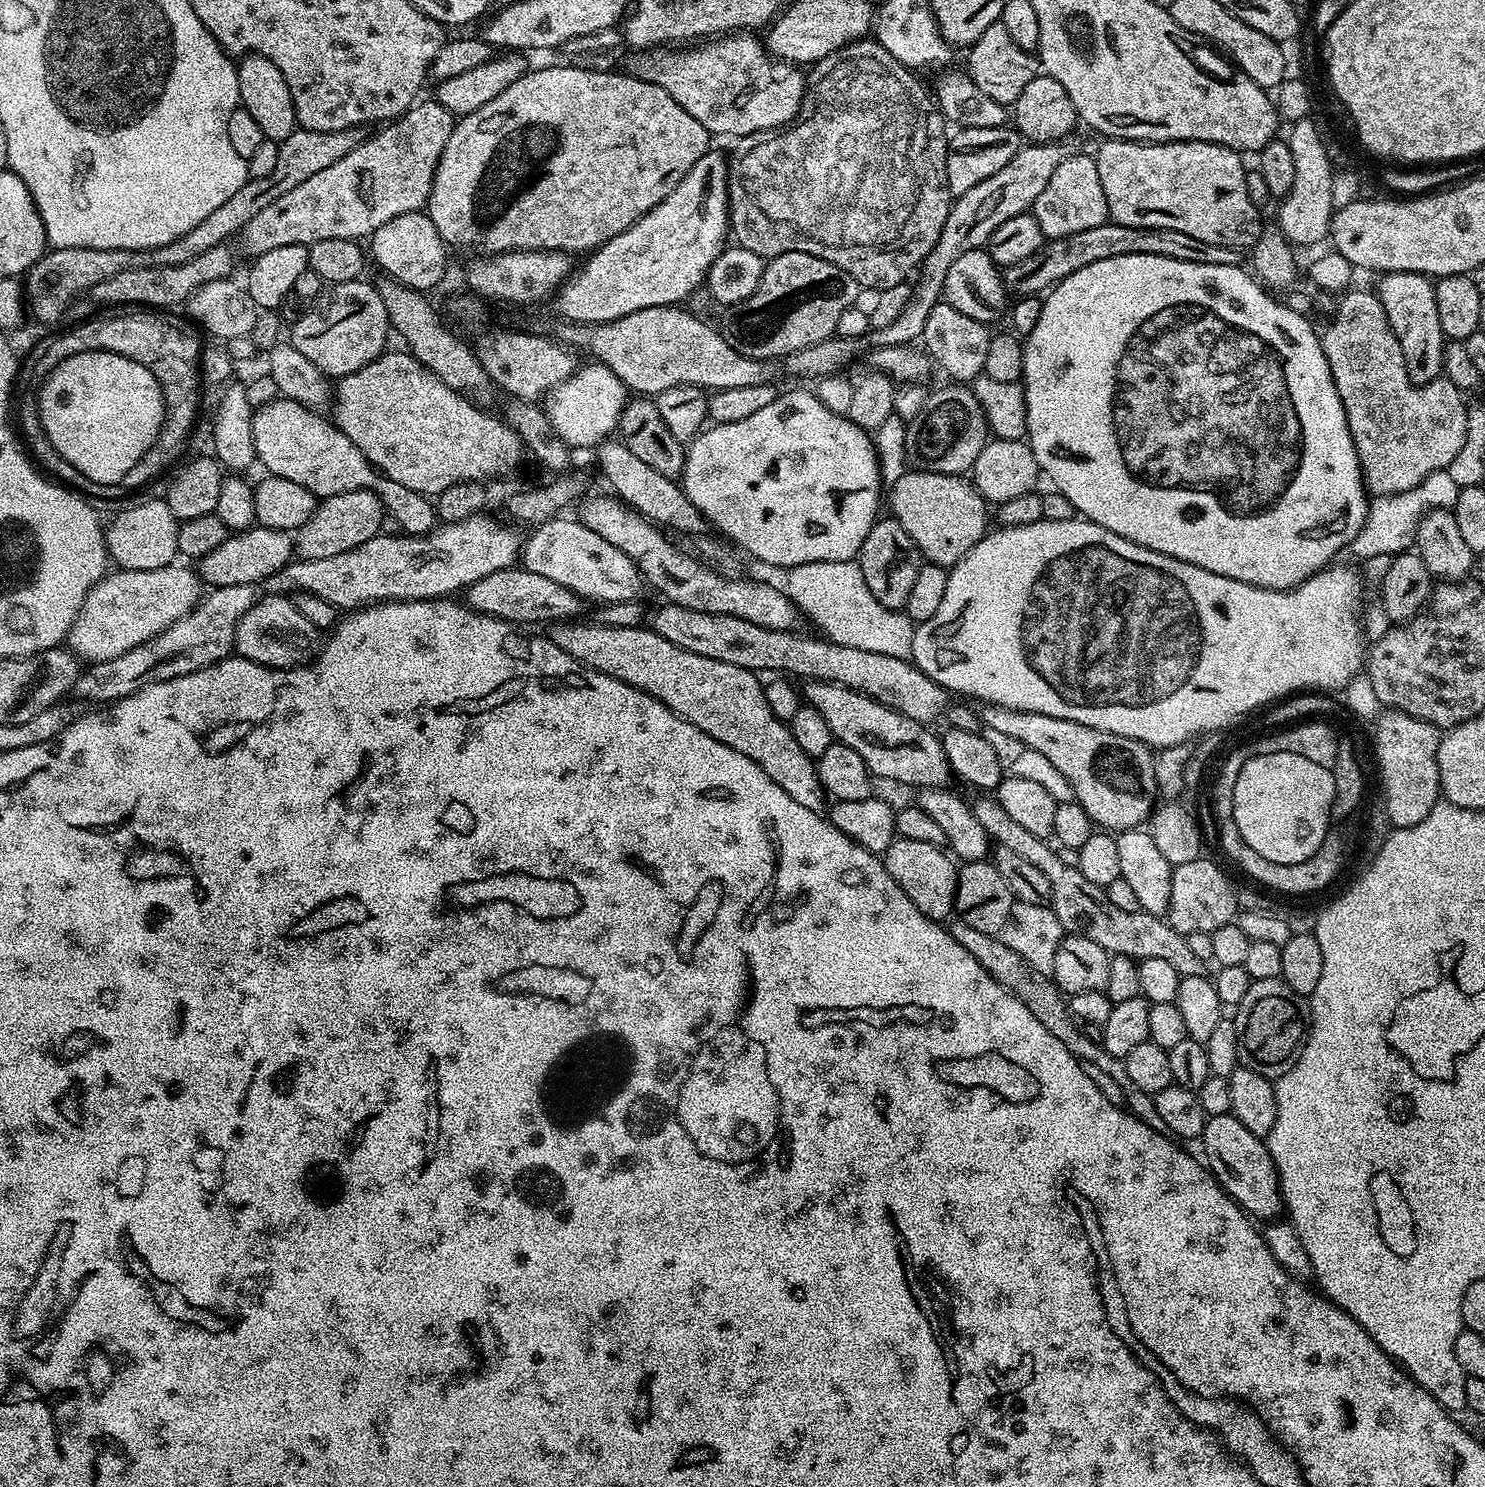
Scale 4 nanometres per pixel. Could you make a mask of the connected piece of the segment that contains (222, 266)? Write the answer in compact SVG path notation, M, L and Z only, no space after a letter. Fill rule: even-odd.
M227 243L219 244L178 266L150 266L122 270L122 274L114 274L114 278L106 278L106 282L98 282L98 286L92 288L91 299L110 304L106 306L143 306L151 310L175 309L172 308L175 304L183 305L206 283L227 280L233 275L232 267L235 266L236 260L228 247Z

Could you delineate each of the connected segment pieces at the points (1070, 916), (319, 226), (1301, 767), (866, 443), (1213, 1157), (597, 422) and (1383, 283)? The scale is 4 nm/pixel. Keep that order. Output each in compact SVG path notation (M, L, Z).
M980 794L977 796L980 797L971 801L972 813L974 818L978 818L982 830L986 830L989 841L995 842L1006 850L1014 850L1014 854L1026 858L1026 862L1030 862L1030 866L1038 866L1038 870L1042 870L1042 874L1046 874L1046 882L1050 882L1050 894L1052 895L1050 907L1065 933L1090 938L1090 942L1098 942L1098 946L1102 946L1112 956L1131 956L1137 962L1146 958L1163 958L1165 962L1170 962L1170 966L1174 966L1174 970L1178 970L1181 976L1205 975L1205 960L1198 958L1198 954L1193 954L1190 951L1188 937L1178 934L1178 930L1171 928L1165 917L1155 916L1149 912L1118 910L1118 906L1114 906L1114 902L1108 900L1105 889L1094 886L1094 882L1088 881L1074 866L1065 866L1062 858L1058 858L1056 848L1048 840L1030 834L1030 830L1022 830L1022 825L1019 822L1014 822L1014 818L1010 818L1010 814L1006 814L1006 810L1002 810L1000 803L991 795Z
M435 99L417 102L395 120L385 123L383 127L369 135L346 158L334 162L334 166L326 166L326 170L318 170L311 178L306 178L299 186L294 186L282 198L274 198L270 206L262 206L250 222L238 233L240 248L248 255L255 258L266 254L266 250L275 250L277 246L294 246L322 242L322 238L346 238L359 241L360 236L371 237L378 230L378 226L386 226L390 218L398 218L398 214L419 212L427 205L428 195L434 182L434 174L438 162L442 158L442 150L452 133L454 117Z
M1297 754L1259 755L1246 762L1246 766L1242 766L1238 782L1234 782L1234 822L1246 846L1267 856L1272 864L1305 864L1330 834L1328 820L1333 819L1334 796L1335 778L1332 768L1318 766L1317 763Z
M781 391L776 400L770 402L770 406L758 410L755 414L750 414L750 418L742 418L742 422L705 427L700 435L687 445L684 454L682 491L690 498L694 507L703 512L705 521L711 527L713 524L717 528L715 531L721 537L727 538L729 541L736 540L735 547L741 553L743 553L742 551L749 552L754 559L761 560L764 564L773 564L774 567L781 568L781 570L787 570L806 562L856 560L859 557L862 542L866 542L866 534L870 534L873 524L878 519L876 510L880 506L880 490L882 490L882 483L873 437L865 429L858 427L853 420L849 420L847 416L834 414L834 410L827 408L811 391Z
M1218 1114L1209 1116L1206 1122L1203 1144L1203 1159L1208 1171L1249 1217L1272 1222L1279 1217L1276 1216L1279 1212L1281 1215L1284 1199L1280 1197L1280 1179L1268 1153L1267 1143L1261 1137L1250 1134L1250 1130L1246 1130L1238 1118L1230 1114Z
M590 363L585 368L584 365L577 367L566 382L558 382L542 401L553 433L573 450L592 450L607 441L611 437L608 435L617 431L622 410L630 399L630 389L605 364Z
M1386 272L1379 277L1380 285L1374 288L1386 310L1386 318L1402 346L1402 354L1406 358L1406 370L1416 384L1429 384L1432 380L1441 379L1444 371L1444 348L1446 337L1442 330L1442 322L1438 322L1438 298L1435 283L1429 277L1417 272Z

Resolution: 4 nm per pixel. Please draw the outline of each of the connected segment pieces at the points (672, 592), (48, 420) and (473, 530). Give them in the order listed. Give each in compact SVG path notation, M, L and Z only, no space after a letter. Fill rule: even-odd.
M612 494L607 495L579 501L580 523L594 530L598 538L606 538L610 546L618 546L622 554L630 557L641 577L646 578L647 583L649 580L664 595L663 599L667 603L680 604L683 608L693 608L699 612L713 612L716 616L746 618L746 622L754 622L770 630L787 632L797 627L798 609L787 591L780 589L779 592L774 585L759 584L756 580L732 580L736 578L715 572L681 545L680 549L674 541L667 540L659 527L633 512L623 500Z
M75 353L47 373L40 388L41 424L49 442L62 459L73 464L74 469L105 486L123 485L126 474L151 450L160 439L166 415L164 395L154 374L145 364L134 362L120 353Z
M481 514L471 516L462 522L444 524L426 536L385 536L379 534L369 541L362 542L354 549L337 554L332 558L317 560L293 559L278 574L266 581L266 588L272 594L295 594L309 592L326 602L330 602L337 610L355 610L373 602L390 600L434 600L448 598L459 590L467 590L478 578L486 578L486 574L494 574L503 568L511 568L517 563L522 552L522 536L512 528L499 524L492 516Z

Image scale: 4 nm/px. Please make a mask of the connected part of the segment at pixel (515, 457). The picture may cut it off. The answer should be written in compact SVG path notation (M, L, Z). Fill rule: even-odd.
M385 350L378 358L374 358L374 362L362 366L362 370L358 370L354 374L339 377L334 384L334 404L336 400L334 423L336 427L342 429L348 435L350 442L354 442L354 446L358 446L358 450L362 450L362 454L372 464L373 468L379 470L383 475L389 476L394 482L402 482L402 486L407 486L409 490L418 490L423 496L435 498L440 495L442 490L446 490L446 486L454 486L459 480L487 482L491 476L504 476L507 472L512 472L519 466L520 452L525 451L525 446L520 441L520 435L507 422L501 417L499 420L496 416L487 416L482 409L475 408L472 405L475 403L463 392L450 390L450 386L446 386L446 382L442 382L442 378L438 378L422 362L418 362L411 352L407 350L392 351Z

